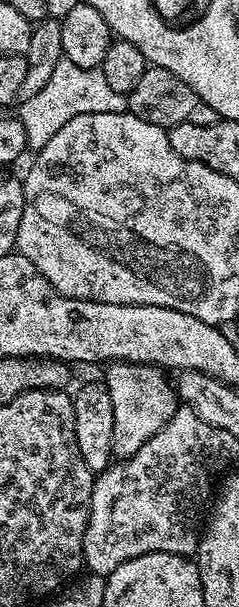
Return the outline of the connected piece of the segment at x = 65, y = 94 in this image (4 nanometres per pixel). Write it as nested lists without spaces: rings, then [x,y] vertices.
[[[58,58],[46,85],[35,96],[24,100],[18,119],[27,132],[28,148],[40,150],[71,118],[83,113],[117,113],[128,110],[128,96],[110,87],[100,68],[82,69],[65,58]]]

